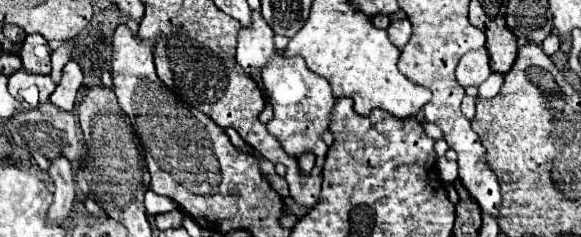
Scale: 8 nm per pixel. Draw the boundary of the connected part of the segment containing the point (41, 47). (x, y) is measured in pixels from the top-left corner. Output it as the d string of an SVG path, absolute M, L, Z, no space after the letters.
M41 34L27 36L19 56L23 60L23 68L27 68L29 72L35 72L35 74L49 74L51 72L51 62L49 62L51 48Z

